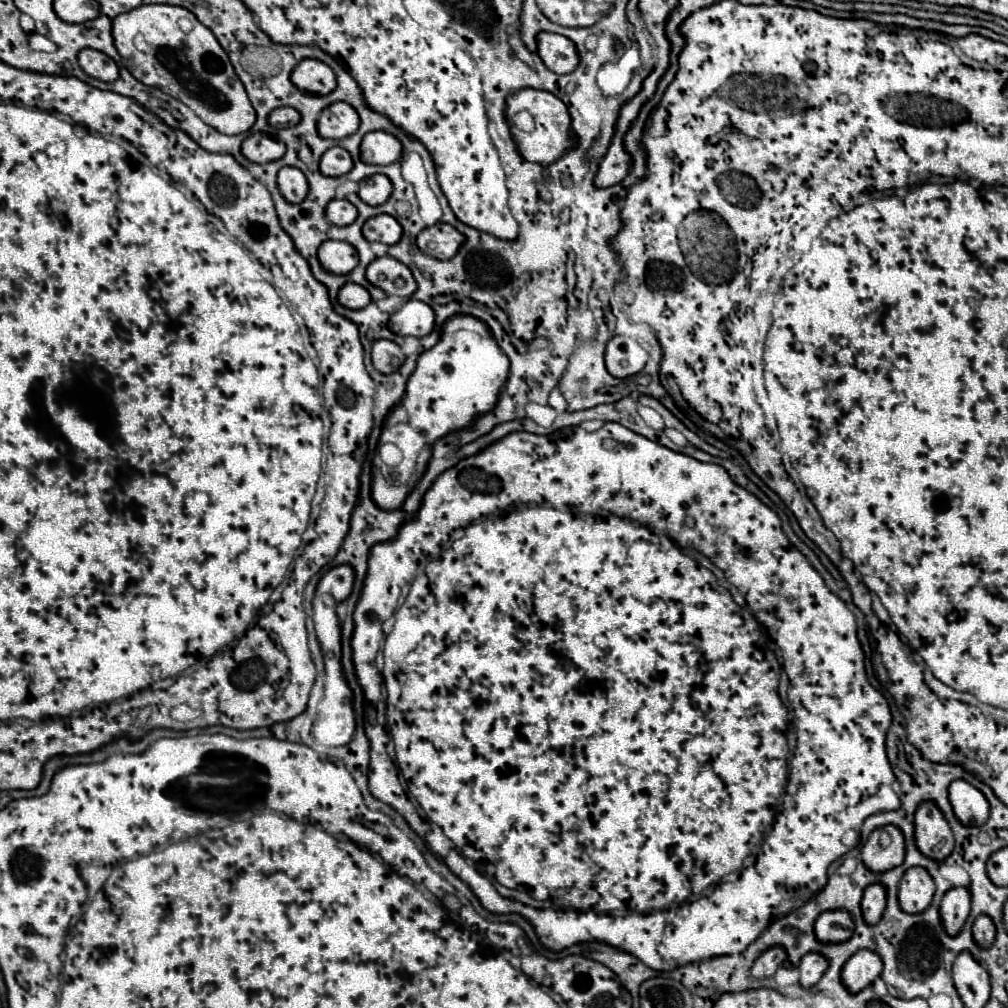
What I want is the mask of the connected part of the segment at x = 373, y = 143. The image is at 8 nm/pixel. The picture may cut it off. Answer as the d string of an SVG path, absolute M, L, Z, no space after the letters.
M372 131L360 143L360 159L370 165L390 165L402 155L402 145L386 131Z

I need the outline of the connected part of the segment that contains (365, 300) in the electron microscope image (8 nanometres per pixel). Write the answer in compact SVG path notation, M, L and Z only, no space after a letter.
M346 283L338 293L338 303L348 309L364 309L370 303L370 293L356 283Z

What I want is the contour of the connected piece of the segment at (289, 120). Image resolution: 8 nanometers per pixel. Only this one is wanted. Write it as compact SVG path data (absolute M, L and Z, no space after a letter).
M278 107L268 115L268 123L276 129L282 127L294 127L300 121L300 113L292 107Z

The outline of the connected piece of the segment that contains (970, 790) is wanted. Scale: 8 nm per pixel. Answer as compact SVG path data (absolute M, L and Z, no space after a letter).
M958 779L948 787L948 799L952 803L954 815L962 825L980 827L986 823L990 811L988 801L976 787L966 783L964 779Z

